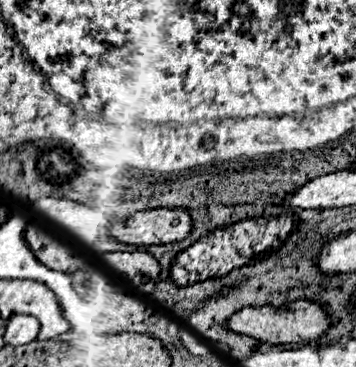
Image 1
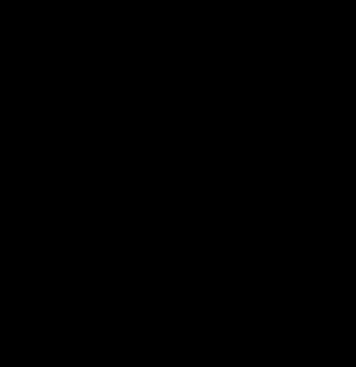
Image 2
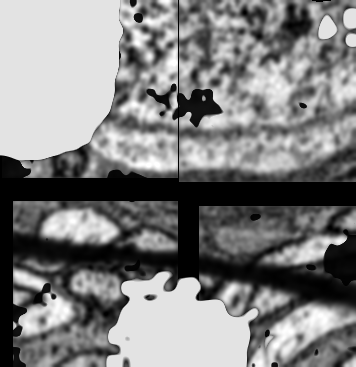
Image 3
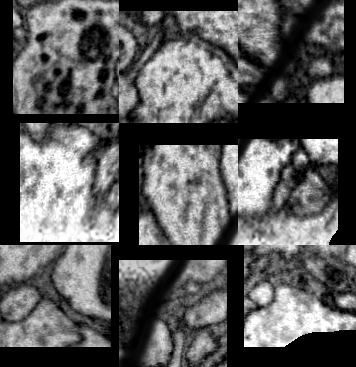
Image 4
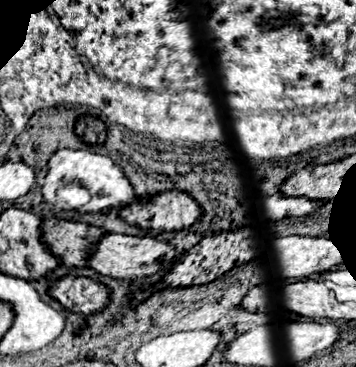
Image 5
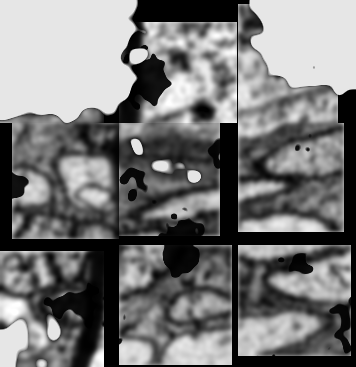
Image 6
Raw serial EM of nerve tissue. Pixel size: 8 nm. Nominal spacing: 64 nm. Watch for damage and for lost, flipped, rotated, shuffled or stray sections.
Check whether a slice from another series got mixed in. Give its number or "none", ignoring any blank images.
4

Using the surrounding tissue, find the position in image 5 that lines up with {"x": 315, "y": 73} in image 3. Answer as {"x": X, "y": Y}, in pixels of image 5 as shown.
{"x": 309, "y": 66}

